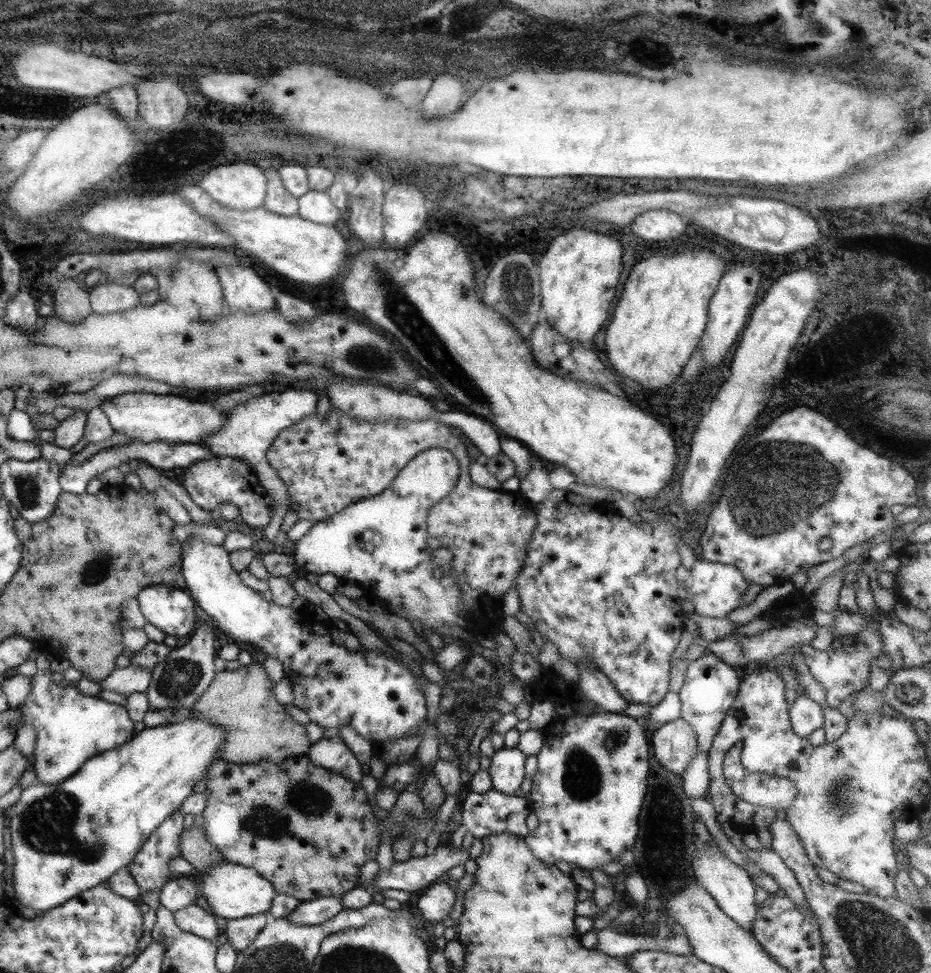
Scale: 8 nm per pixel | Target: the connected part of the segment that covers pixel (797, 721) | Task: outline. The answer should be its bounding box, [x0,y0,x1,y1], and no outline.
[789,695,825,738]

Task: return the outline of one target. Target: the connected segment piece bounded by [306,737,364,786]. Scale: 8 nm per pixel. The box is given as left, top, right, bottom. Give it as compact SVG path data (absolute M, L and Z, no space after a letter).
M340 737L320 739L311 745L306 755L314 765L352 779L356 786L361 785L364 775L361 763Z

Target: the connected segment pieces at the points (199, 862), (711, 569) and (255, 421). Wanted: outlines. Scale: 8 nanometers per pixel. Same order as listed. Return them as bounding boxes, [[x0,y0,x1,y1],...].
[[180,824,224,873],[687,560,748,618],[198,389,321,544]]

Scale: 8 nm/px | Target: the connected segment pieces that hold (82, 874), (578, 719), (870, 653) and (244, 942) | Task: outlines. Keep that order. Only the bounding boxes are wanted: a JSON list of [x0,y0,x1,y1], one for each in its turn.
[[10,716,225,912],[524,711,650,872],[797,616,883,709],[226,913,268,953]]

